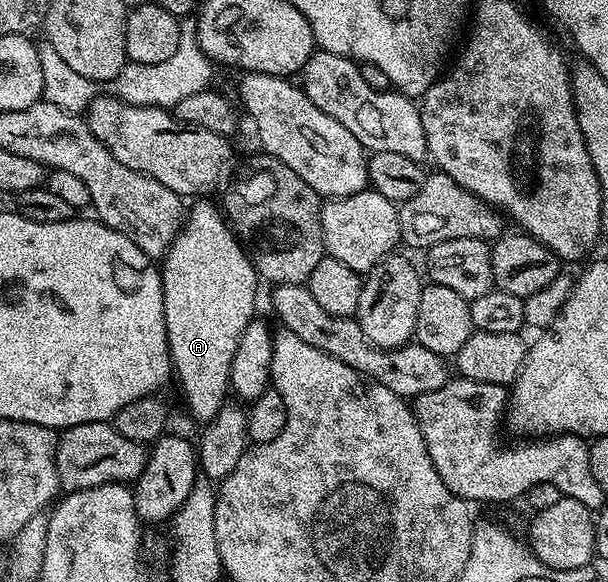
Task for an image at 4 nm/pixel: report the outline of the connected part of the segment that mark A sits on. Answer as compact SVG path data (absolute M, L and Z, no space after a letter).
M206 200L195 201L198 203L191 210L189 207L181 230L174 237L173 244L166 249L166 257L161 259L160 262L162 299L164 300L164 324L166 325L166 339L168 340L168 348L170 349L170 364L176 378L178 374L178 386L182 389L182 398L186 401L186 410L198 421L198 424L205 424L213 420L216 412L220 412L220 408L228 400L232 356L236 356L236 344L240 340L244 328L248 328L248 324L255 317L254 305L258 302L258 286L260 287L259 276L254 270L254 264L251 262L249 254L246 253L246 247L239 242L238 236L234 233L234 229L230 227L225 213L215 203L214 207L212 203L202 201Z

